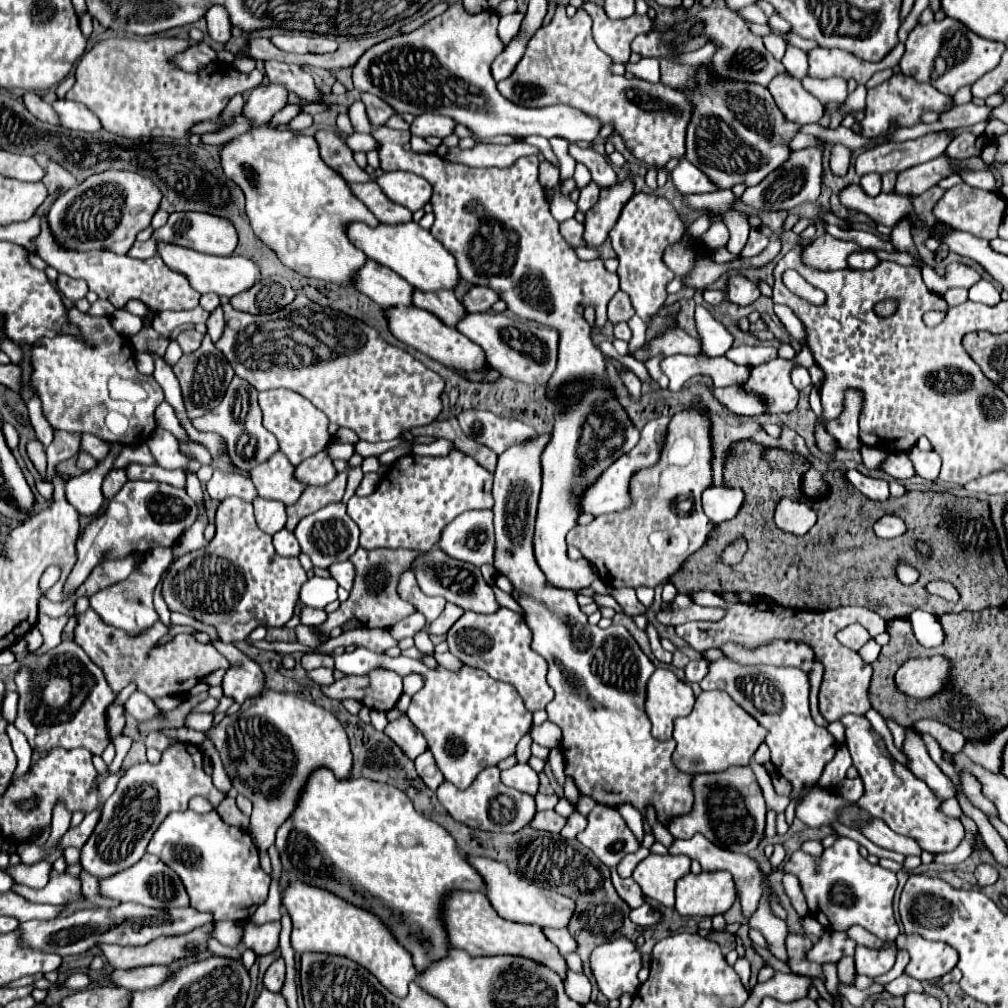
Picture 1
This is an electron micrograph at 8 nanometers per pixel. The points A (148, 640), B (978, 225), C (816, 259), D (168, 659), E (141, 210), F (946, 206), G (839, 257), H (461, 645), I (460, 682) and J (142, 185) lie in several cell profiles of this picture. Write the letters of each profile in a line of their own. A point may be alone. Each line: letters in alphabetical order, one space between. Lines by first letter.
A D
B F
C G
E J
H
I

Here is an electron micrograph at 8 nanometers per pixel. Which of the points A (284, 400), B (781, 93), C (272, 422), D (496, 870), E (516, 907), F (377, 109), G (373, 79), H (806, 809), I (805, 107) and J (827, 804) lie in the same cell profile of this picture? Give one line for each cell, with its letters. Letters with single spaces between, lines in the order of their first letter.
A C
B I
D E
F
G
H J

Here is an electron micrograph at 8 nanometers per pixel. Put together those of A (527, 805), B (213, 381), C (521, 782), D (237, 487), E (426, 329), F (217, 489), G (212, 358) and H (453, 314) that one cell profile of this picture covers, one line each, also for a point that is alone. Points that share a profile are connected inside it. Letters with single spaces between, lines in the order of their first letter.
A
B G
C
D F
E
H

